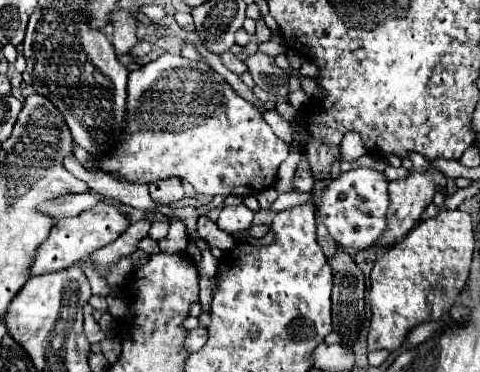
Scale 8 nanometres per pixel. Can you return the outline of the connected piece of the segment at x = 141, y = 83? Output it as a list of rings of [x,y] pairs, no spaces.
[[[170,53],[130,73],[126,129],[130,133],[122,149],[106,157],[100,169],[130,177],[132,183],[174,175],[186,179],[196,193],[208,195],[258,195],[274,185],[278,165],[290,153],[290,145],[274,135],[262,111],[242,99],[214,69]]]

